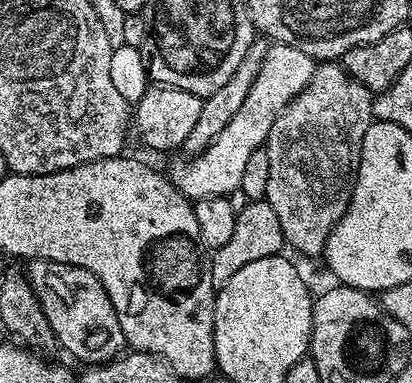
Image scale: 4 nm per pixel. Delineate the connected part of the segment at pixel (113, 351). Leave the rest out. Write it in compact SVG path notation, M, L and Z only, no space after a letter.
M31 260L29 265L30 286L59 346L63 345L83 366L113 361L127 348L124 331L120 331L120 319L116 319L116 307L112 307L108 291L104 291L92 271L55 261Z

